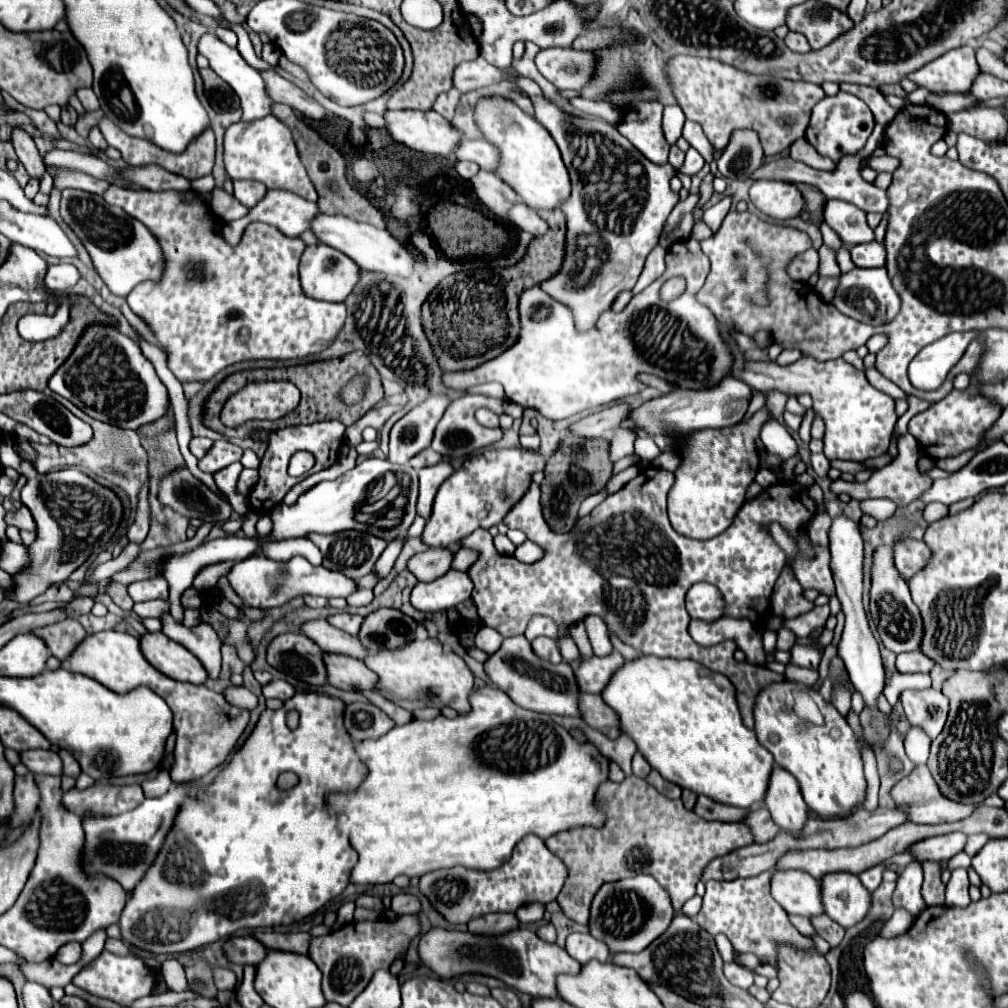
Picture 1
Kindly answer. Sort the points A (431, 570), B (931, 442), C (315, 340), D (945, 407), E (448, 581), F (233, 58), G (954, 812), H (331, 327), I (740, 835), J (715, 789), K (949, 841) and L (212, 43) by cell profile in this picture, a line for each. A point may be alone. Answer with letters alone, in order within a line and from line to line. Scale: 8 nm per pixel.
A
B D
C H
E
F L
G
I
J
K

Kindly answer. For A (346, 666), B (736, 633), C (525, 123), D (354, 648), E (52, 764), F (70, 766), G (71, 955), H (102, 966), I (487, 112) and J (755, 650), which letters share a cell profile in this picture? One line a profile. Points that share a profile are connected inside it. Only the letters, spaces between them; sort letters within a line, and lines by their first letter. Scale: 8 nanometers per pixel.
A
B J
C I
D
E
F
G
H

